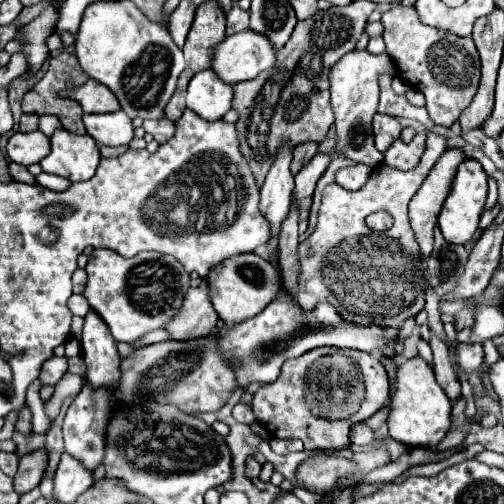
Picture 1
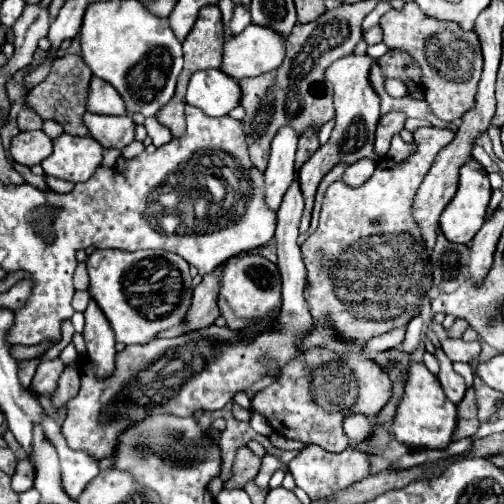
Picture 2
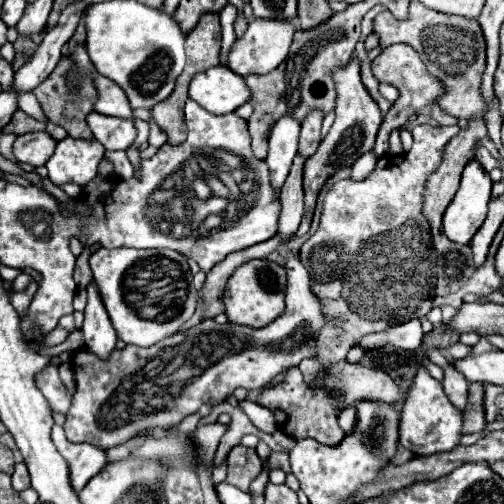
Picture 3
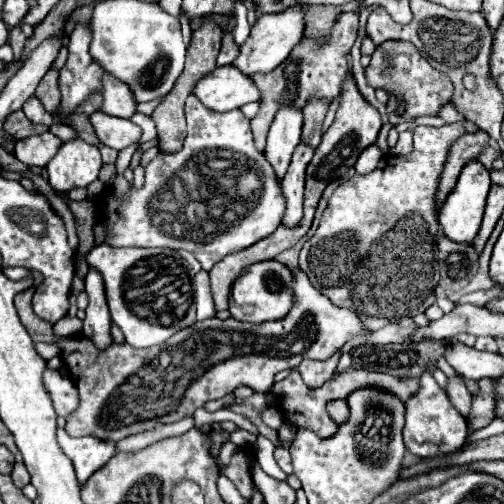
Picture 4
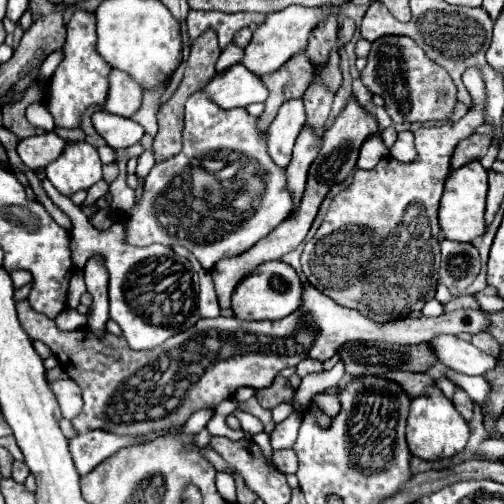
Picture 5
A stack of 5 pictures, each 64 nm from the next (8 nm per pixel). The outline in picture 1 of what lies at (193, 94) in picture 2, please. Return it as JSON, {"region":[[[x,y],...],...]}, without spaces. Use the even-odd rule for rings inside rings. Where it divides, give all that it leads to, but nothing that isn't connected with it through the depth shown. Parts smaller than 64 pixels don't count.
{"region":[[[212,70],[198,72],[186,94],[186,108],[204,120],[220,120],[232,106],[232,86],[224,84]]]}

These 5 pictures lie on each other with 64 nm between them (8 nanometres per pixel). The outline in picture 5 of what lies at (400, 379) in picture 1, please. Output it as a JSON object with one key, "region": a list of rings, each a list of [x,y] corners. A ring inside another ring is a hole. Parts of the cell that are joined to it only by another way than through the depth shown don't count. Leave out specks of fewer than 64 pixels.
{"region":[[[428,386],[424,394],[412,400],[408,422],[406,422],[406,442],[414,456],[422,460],[444,460],[458,454],[470,436],[468,422],[456,412],[454,404],[442,394],[438,386]]]}

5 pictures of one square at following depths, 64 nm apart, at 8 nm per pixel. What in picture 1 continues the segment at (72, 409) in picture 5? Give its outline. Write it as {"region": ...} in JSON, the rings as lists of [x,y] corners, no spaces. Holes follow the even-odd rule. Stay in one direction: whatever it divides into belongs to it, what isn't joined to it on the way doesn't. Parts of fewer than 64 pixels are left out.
{"region":[[[52,356],[50,360],[44,362],[42,366],[42,372],[40,372],[40,380],[42,380],[42,386],[54,386],[68,370],[68,364],[66,364],[66,358],[58,358],[58,356]]]}

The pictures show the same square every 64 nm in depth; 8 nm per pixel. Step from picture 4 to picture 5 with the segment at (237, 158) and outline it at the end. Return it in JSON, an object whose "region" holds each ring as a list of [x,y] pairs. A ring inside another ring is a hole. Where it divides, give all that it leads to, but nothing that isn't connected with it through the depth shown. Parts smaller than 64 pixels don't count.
{"region":[[[202,92],[192,94],[186,100],[184,110],[184,148],[180,154],[156,162],[150,174],[146,176],[142,198],[126,212],[126,220],[124,220],[126,242],[132,246],[150,246],[150,244],[176,246],[178,244],[188,248],[198,258],[204,270],[210,270],[218,260],[238,256],[240,252],[252,248],[258,240],[268,236],[280,222],[284,222],[292,212],[292,198],[288,196],[286,190],[286,172],[280,172],[280,168],[272,164],[272,158],[268,156],[266,150],[266,134],[260,136],[260,132],[256,132],[256,120],[258,118],[250,116],[244,108],[222,110],[216,104],[210,104],[210,100]],[[232,164],[244,166],[242,196],[246,196],[250,202],[248,206],[242,208],[242,212],[234,210],[232,204],[228,204],[224,206],[226,214],[210,214],[210,204],[206,202],[206,192],[208,192],[206,172],[210,176],[210,172],[222,170],[224,166],[232,166]]]}

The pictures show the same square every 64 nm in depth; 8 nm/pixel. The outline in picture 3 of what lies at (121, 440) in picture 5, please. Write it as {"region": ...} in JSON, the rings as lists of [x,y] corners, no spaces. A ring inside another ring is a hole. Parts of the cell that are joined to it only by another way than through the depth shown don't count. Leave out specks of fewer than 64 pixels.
{"region":[[[52,426],[52,442],[68,464],[70,486],[76,494],[106,466],[106,452],[100,452],[90,444],[68,444],[62,426]]]}

